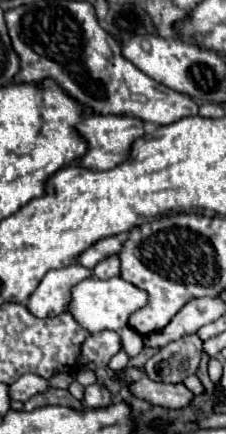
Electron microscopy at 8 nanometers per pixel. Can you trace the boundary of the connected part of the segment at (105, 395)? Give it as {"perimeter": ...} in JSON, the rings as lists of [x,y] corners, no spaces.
{"perimeter":[[[91,384],[85,388],[85,404],[89,408],[101,408],[101,406],[109,406],[111,404],[111,392],[107,390],[107,386],[103,384]]]}

